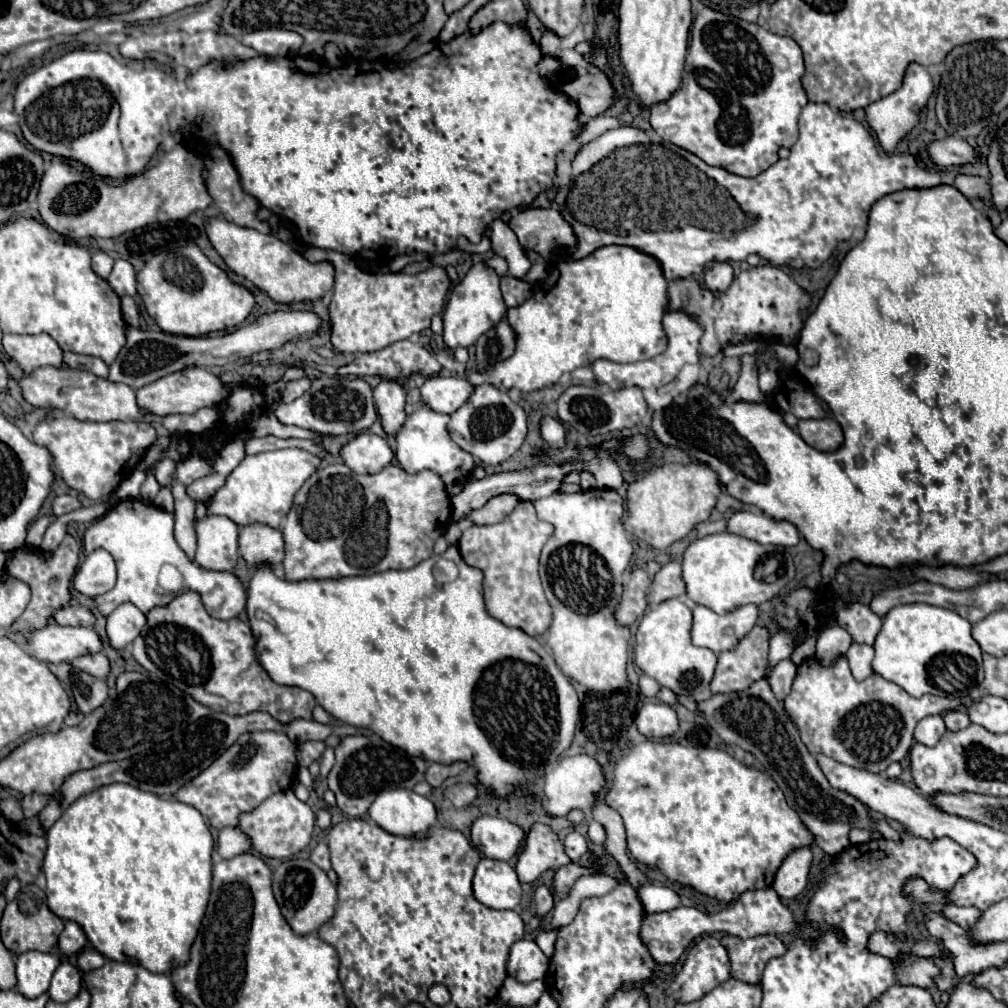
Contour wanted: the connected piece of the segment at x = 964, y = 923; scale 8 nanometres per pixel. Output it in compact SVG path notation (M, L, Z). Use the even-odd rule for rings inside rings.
M948 904L948 906L944 908L944 916L946 916L948 920L956 922L956 924L962 926L962 928L972 928L972 926L978 922L978 918L982 916L982 912L980 912L978 908L974 908L974 906L962 908L962 906Z

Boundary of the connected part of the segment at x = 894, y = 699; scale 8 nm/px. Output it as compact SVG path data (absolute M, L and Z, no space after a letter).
M812 656L798 666L798 676L794 678L792 692L784 700L784 706L812 756L826 754L846 766L884 774L892 762L900 762L910 752L914 728L924 716L944 714L952 708L968 706L970 702L972 698L954 700L932 694L914 698L880 674L858 682L848 668L846 656L840 656L832 666L824 666Z

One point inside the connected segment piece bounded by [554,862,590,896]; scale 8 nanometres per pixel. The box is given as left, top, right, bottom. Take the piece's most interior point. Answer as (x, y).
(566, 876)

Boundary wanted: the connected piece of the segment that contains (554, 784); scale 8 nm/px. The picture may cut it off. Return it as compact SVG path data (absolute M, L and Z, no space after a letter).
M588 754L568 756L568 758L562 758L556 764L556 768L544 774L544 786L542 786L542 798L540 798L542 808L550 818L566 816L572 808L590 810L590 806L594 804L594 796L600 794L602 788L604 788L604 774L600 770L600 764L592 756Z

